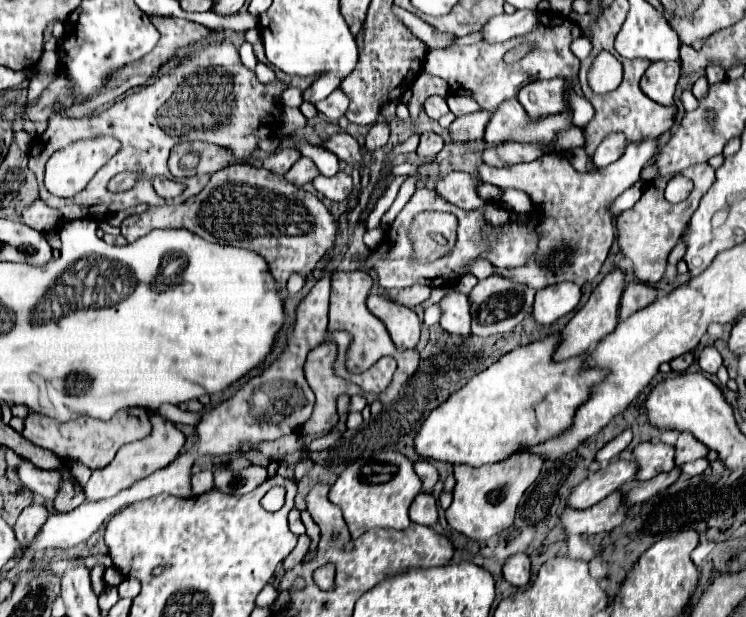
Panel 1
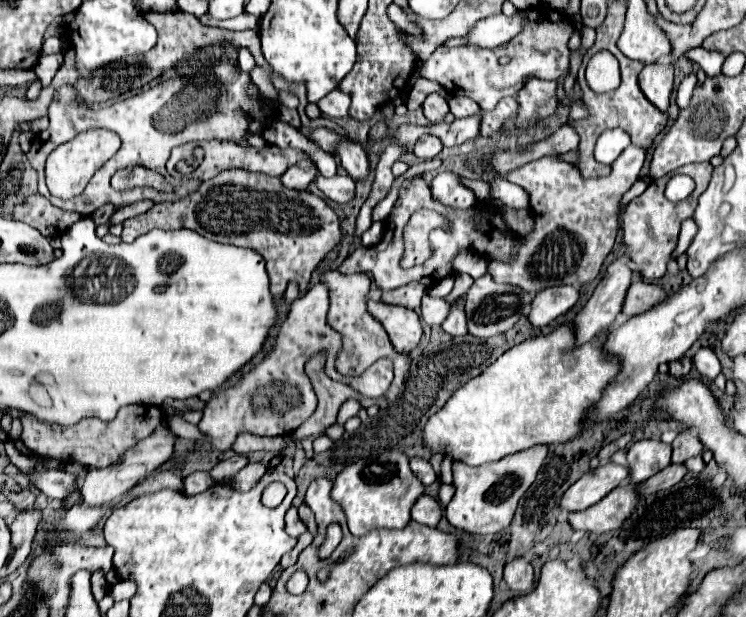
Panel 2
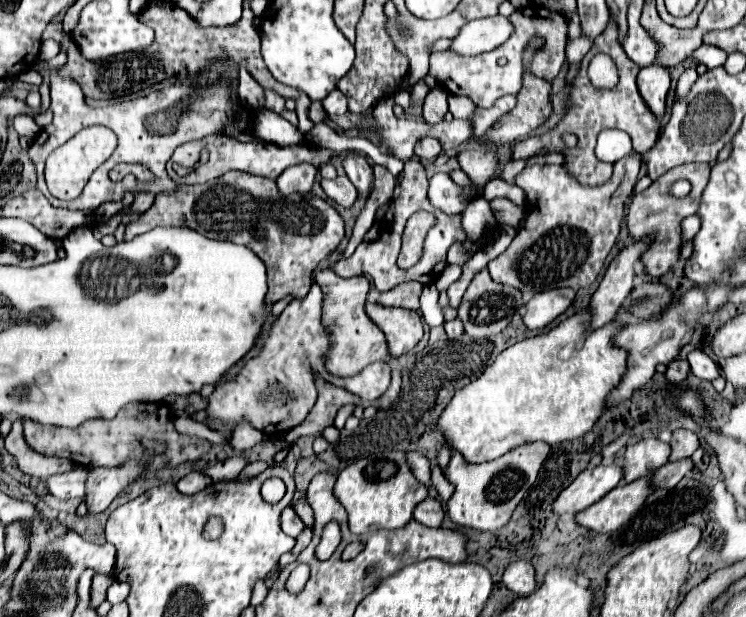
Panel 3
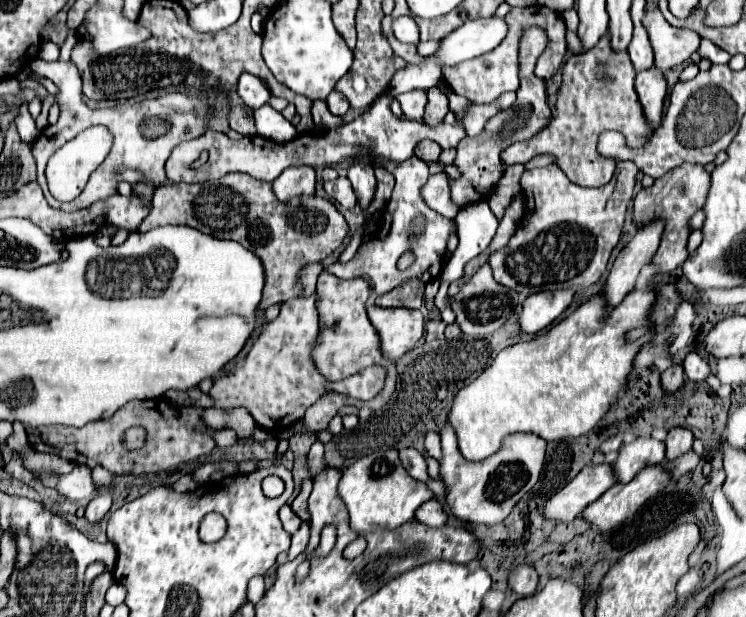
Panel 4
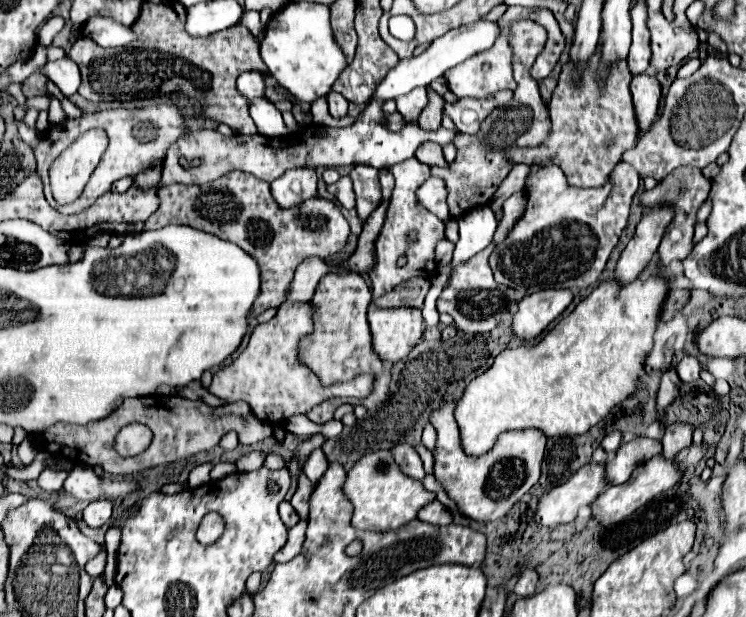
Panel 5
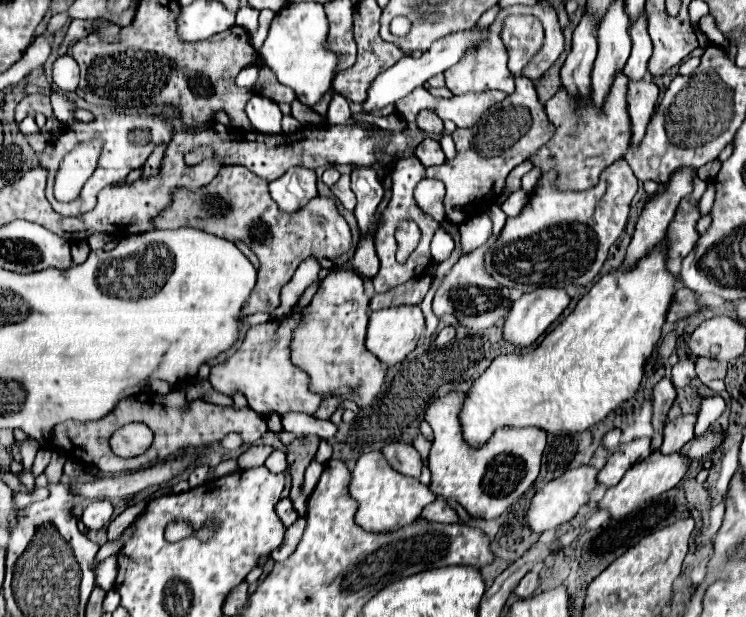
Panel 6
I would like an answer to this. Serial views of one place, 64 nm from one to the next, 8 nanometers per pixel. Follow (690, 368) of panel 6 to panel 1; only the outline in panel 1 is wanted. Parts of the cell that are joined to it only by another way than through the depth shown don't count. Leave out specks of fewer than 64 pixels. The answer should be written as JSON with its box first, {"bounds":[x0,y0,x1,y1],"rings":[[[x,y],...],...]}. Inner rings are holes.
{"bounds":[698,346,722,374],"rings":[[[706,346],[700,356],[698,356],[698,366],[706,372],[706,374],[716,374],[718,368],[722,366],[722,356],[716,348],[712,346]]]}

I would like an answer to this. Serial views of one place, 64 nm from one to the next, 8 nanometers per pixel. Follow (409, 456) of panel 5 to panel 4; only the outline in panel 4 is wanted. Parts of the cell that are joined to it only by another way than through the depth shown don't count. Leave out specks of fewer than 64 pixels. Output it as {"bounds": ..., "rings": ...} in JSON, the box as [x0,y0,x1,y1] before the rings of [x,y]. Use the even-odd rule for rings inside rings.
{"bounds":[398,448,428,482],"rings":[[[400,448],[398,454],[400,454],[402,466],[406,468],[406,472],[408,472],[414,480],[420,480],[420,482],[426,482],[426,480],[428,480],[426,460],[424,460],[424,456],[422,456],[418,450],[414,450],[414,448]]]}

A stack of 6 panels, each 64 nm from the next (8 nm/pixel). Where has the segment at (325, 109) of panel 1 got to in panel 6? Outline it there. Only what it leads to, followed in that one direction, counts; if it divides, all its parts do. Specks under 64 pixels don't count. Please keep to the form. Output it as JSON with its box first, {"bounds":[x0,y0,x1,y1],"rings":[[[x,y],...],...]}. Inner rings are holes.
{"bounds":[326,94,362,124],"rings":[[[334,94],[332,102],[330,102],[330,106],[328,106],[326,118],[328,118],[330,124],[362,124],[362,122],[352,120],[350,104],[348,104],[348,100],[342,98],[340,94]]]}

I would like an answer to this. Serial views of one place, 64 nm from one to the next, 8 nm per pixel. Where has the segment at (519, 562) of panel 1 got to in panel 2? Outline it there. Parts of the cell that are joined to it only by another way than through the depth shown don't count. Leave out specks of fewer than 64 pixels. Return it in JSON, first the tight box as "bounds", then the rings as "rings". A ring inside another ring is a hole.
{"bounds":[504,558,534,594],"rings":[[[516,558],[504,566],[504,582],[510,590],[526,594],[534,586],[534,572],[526,558]]]}

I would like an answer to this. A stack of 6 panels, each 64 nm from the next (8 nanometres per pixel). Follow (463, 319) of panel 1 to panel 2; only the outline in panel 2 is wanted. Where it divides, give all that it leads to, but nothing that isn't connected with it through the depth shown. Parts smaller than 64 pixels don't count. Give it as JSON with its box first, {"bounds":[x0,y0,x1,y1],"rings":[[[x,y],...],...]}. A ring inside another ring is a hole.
{"bounds":[442,304,466,336],"rings":[[[464,304],[452,306],[448,318],[442,322],[442,328],[450,336],[464,336],[466,334],[466,316],[464,316]]]}

